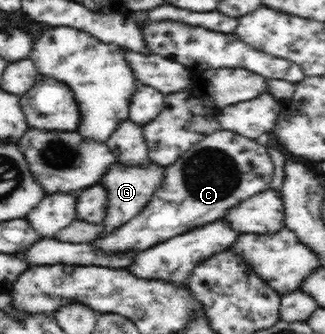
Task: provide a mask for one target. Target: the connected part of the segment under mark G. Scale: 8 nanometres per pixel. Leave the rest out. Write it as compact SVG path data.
M116 161L110 165L106 175L98 183L106 190L106 213L100 223L103 233L118 229L135 215L140 214L141 209L153 197L154 191L160 189L164 178L165 167L160 167L156 163L150 163L148 167L126 167L125 164Z

